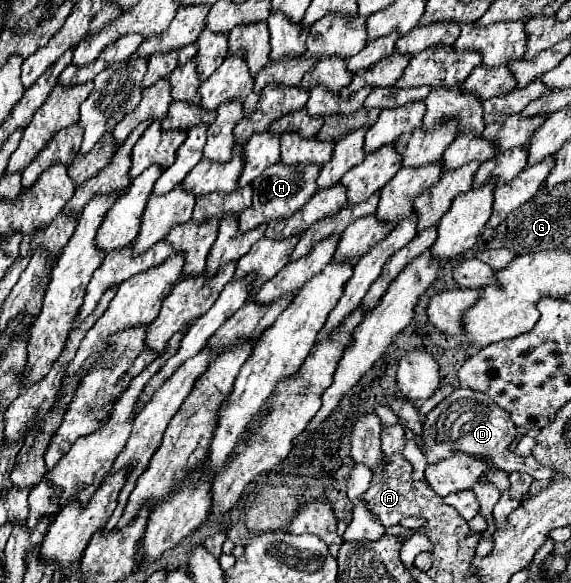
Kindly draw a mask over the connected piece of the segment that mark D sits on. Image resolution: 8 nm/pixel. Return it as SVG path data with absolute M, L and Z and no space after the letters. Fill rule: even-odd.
M455 389L453 395L445 397L431 413L427 413L423 421L423 453L429 465L451 457L455 451L463 451L467 455L483 457L489 459L495 467L511 473L511 471L521 471L533 475L537 481L551 481L555 479L555 471L551 467L539 465L533 457L521 457L509 451L509 445L513 443L517 435L517 427L511 423L509 415L495 405L495 401L489 395L483 395L479 391L471 389ZM459 423L459 427L453 427Z

